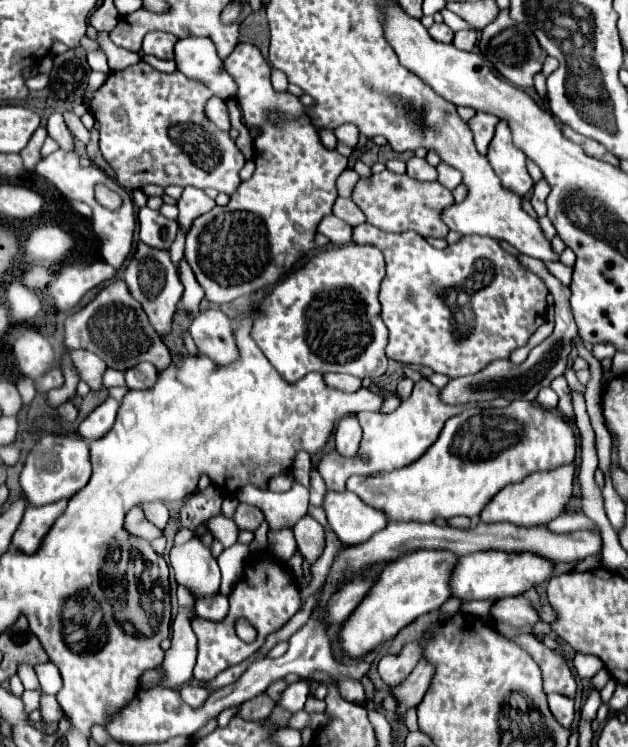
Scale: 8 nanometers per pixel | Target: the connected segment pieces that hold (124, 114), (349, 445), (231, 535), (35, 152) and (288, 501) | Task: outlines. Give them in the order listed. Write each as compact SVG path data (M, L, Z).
M146 61L110 73L106 83L92 93L90 113L100 123L100 149L104 159L114 167L118 183L128 191L142 189L144 185L192 185L198 189L212 187L232 195L240 185L238 171L244 167L246 159L236 141L230 139L228 131L216 129L216 125L206 117L204 105L210 97L212 91L208 91L206 85L188 81L188 77L178 71L160 73Z
M344 417L338 423L338 429L334 433L336 437L336 451L342 457L354 457L362 439L362 429L358 425L356 417Z
M216 515L212 517L212 521L206 521L206 531L222 543L224 549L232 547L236 541L238 541L238 527L232 519L228 517L222 517L222 515Z
M38 127L36 133L32 135L32 139L28 141L28 145L20 151L20 157L24 159L24 165L26 165L28 171L32 171L32 169L36 167L36 163L42 159L42 157L40 157L40 147L42 147L46 135L48 135L46 129L44 129L44 127Z
M294 483L286 493L262 491L254 486L244 486L234 495L241 503L256 505L264 511L270 529L292 527L308 511L308 489L300 483Z

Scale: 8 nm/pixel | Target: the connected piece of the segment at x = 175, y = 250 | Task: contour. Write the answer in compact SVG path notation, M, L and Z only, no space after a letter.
M180 224L178 228L178 233L176 235L176 239L174 240L174 243L172 243L170 247L170 256L171 260L176 267L177 274L179 275L179 261L182 259L184 256L184 250L185 250L185 239L186 239L186 234L184 233L184 229L182 229L182 226Z

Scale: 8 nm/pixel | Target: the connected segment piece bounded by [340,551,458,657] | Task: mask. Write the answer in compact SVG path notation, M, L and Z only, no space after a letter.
M420 551L406 553L404 557L386 565L380 573L380 581L372 587L372 593L356 607L356 613L348 617L340 631L340 649L344 655L360 657L372 651L378 643L390 641L400 629L410 625L424 613L440 609L452 597L450 575L458 563L458 555L452 551Z

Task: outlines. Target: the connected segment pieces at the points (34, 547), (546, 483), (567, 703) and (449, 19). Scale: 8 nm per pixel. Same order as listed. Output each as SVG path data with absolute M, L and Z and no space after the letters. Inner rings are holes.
M58 501L44 507L28 507L28 513L24 513L24 521L20 523L20 529L16 529L12 542L22 553L36 553L42 545L42 539L54 525L54 521L64 513L66 501Z
M562 465L552 471L532 473L520 485L508 485L508 489L500 491L480 513L480 521L494 523L494 521L508 521L514 525L542 525L566 511L568 501L574 495L574 465Z
M550 693L548 703L556 721L560 721L564 727L570 727L574 721L574 699L564 697L560 693Z
M442 9L440 11L442 13L442 19L444 19L444 23L452 29L452 31L460 31L460 29L466 29L466 27L470 27L466 21L460 21L460 17L456 17L452 11L448 11L448 9Z

